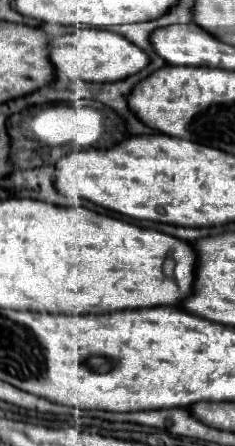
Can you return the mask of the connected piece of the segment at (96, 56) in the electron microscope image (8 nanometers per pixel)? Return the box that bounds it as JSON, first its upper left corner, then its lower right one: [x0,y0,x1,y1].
[49,28,149,82]

